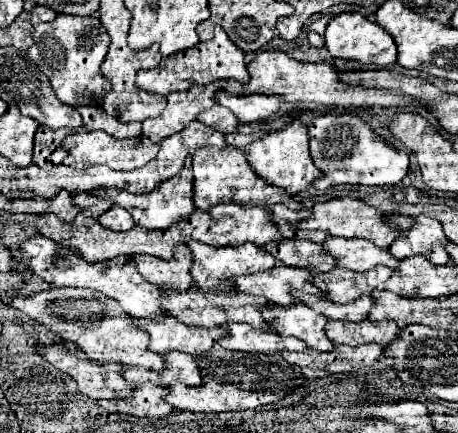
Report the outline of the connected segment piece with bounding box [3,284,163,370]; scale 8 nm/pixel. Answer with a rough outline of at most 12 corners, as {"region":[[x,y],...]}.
{"region":[[103,292],[3,298],[93,362],[163,368]]}

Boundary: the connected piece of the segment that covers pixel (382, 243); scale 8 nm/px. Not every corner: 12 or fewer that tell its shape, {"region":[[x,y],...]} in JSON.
{"region":[[355,198],[313,204],[297,228],[329,236],[363,238],[389,248],[411,226]]}

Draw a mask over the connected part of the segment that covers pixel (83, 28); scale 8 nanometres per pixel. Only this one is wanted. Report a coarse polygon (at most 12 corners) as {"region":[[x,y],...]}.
{"region":[[57,14],[27,50],[69,106],[97,106],[111,38],[97,16]]}

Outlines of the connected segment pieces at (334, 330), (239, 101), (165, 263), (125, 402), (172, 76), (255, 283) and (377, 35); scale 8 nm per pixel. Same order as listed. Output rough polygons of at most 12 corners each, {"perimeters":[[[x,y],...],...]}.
{"perimeters":[[[329,320],[325,334],[333,344],[353,346],[353,322]],[[217,90],[217,104],[239,122],[265,120],[281,98],[235,96]],[[179,246],[171,260],[131,256],[151,284],[191,282],[191,252]],[[135,384],[129,398],[99,400],[107,412],[173,412],[165,388]],[[223,28],[209,42],[141,70],[139,88],[185,92],[217,80],[247,82],[245,54]],[[273,266],[239,276],[239,292],[263,294],[267,304],[295,304],[291,292],[323,298],[309,282],[317,272]],[[343,12],[325,30],[333,58],[379,68],[397,62],[391,34]]]}

